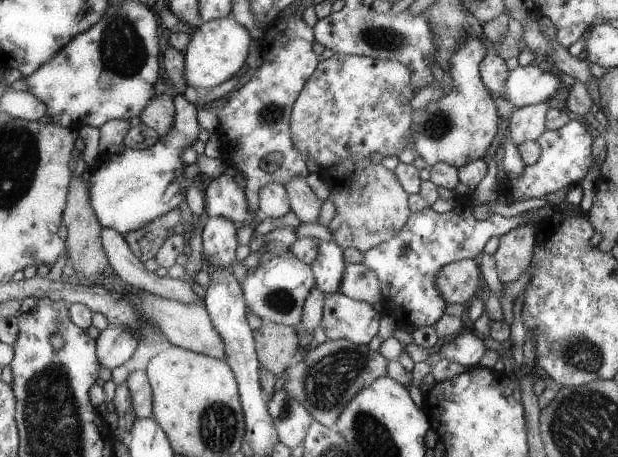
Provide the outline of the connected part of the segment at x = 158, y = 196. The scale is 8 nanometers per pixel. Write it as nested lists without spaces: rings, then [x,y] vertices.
[[[173,93],[173,107],[170,130],[154,146],[144,150],[120,148],[119,154],[102,158],[90,170],[92,208],[102,228],[112,228],[121,235],[138,230],[185,199],[190,179],[184,177],[187,165],[182,164],[180,152],[198,140],[200,126],[196,122],[196,105],[186,101],[183,94]]]

